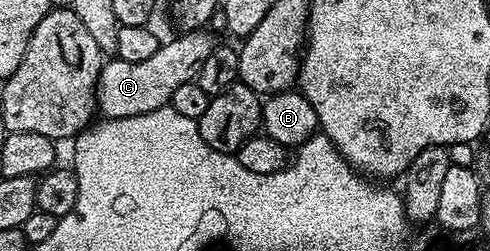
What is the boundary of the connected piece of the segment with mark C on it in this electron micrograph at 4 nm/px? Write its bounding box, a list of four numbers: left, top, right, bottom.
[96,30,214,120]

